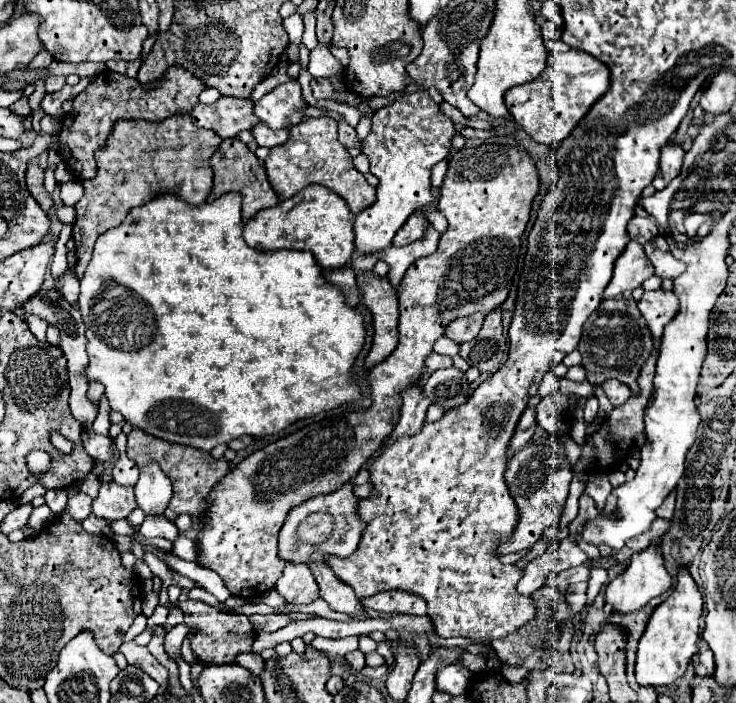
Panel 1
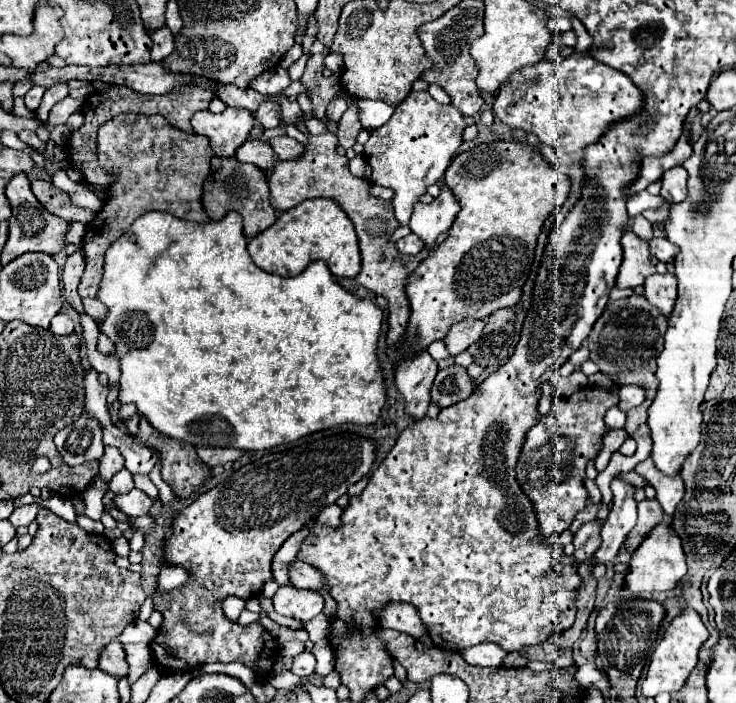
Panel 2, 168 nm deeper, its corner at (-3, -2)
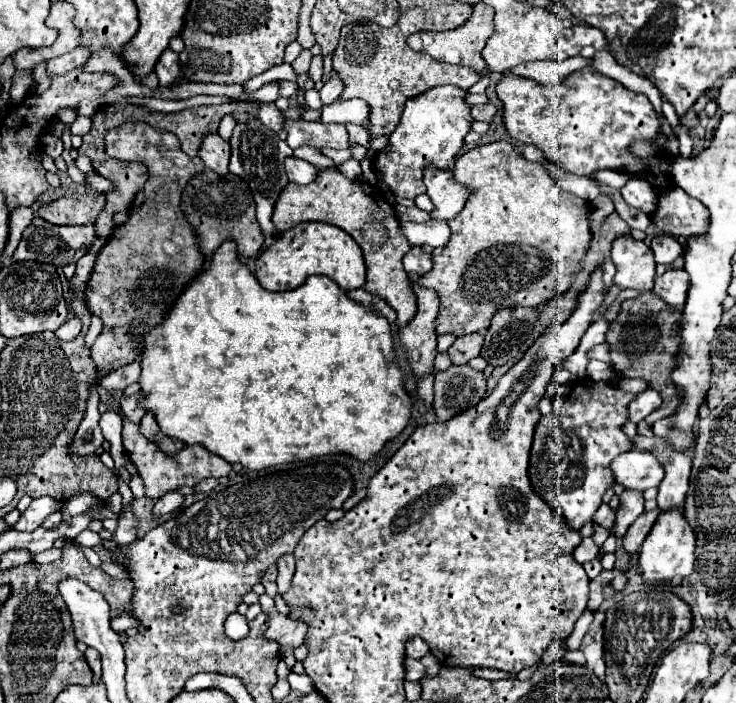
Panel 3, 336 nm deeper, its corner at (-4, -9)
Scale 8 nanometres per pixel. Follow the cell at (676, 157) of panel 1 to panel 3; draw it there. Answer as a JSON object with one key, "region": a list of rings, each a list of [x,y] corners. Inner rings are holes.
{"region":[[[674,186],[658,198],[658,210],[652,216],[652,224],[672,236],[692,238],[706,234],[710,216],[698,198],[692,198],[682,188]]]}

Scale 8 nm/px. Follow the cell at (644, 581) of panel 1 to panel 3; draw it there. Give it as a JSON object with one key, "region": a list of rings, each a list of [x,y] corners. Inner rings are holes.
{"region":[[[668,510],[666,514],[660,512],[640,548],[640,568],[644,578],[682,582],[682,578],[690,576],[694,570],[694,560],[696,560],[694,550],[696,550],[696,534],[694,528],[688,526],[684,514],[680,510]]]}

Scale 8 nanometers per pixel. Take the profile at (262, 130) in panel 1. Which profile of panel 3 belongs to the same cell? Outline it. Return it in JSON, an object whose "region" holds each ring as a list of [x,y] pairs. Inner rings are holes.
{"region":[[[292,156],[292,158],[286,158],[286,176],[290,182],[302,186],[302,184],[314,182],[314,178],[318,176],[318,170],[310,162]]]}

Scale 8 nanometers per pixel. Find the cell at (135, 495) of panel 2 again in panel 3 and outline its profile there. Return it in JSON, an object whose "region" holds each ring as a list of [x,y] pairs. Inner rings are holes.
{"region":[[[170,492],[170,494],[164,494],[162,498],[156,500],[154,504],[154,516],[164,516],[164,514],[172,514],[176,510],[182,508],[182,502],[184,502],[184,496],[180,492]]]}

